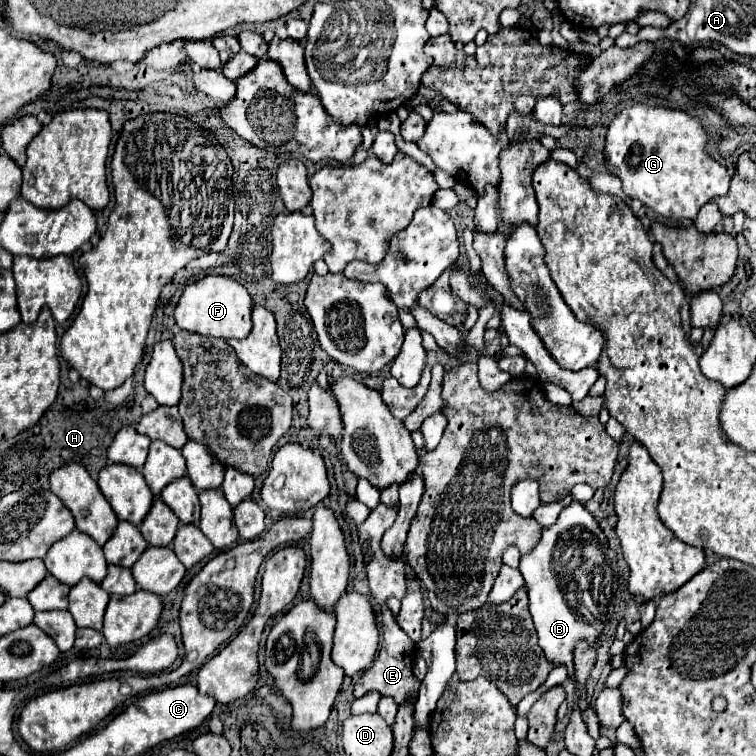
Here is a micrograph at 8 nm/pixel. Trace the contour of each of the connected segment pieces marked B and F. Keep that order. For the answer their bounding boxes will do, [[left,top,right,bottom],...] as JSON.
[[519,503,607,683],[175,275,251,339]]

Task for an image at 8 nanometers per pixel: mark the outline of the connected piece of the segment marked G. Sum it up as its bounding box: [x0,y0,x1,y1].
[605,103,729,221]

